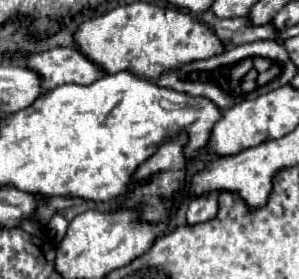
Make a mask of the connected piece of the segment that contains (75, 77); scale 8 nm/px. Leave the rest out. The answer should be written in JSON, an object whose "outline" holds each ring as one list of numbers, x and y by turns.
{"outline":[[56,47,30,55,26,57,26,67,42,75,42,87,46,91,66,83,90,85,104,75,104,71,76,47]]}

